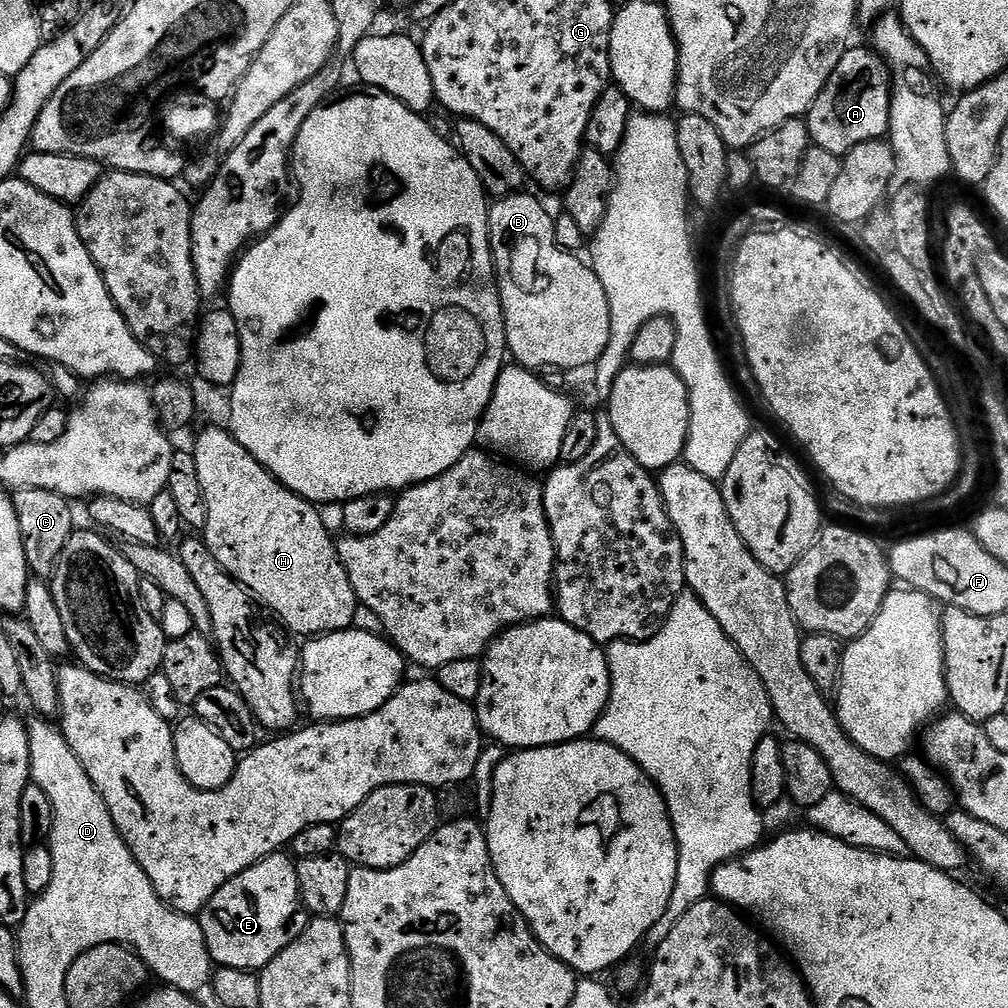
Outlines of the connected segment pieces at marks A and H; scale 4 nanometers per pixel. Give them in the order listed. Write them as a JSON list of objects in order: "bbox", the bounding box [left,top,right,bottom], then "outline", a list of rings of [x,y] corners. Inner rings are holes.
[{"bbox":[806,46,893,158],"outline":[[[852,46],[842,54],[838,66],[806,117],[812,144],[841,158],[854,150],[854,146],[862,146],[871,140],[884,140],[889,135],[893,85],[890,69],[875,51],[865,48]]]},{"bbox":[191,427,358,638],"outline":[[[227,427],[201,428],[196,448],[193,447],[191,453],[196,459],[198,479],[206,494],[206,526],[202,529],[202,538],[206,546],[210,546],[210,554],[214,554],[218,566],[229,572],[237,584],[247,588],[269,613],[279,617],[289,633],[297,637],[315,638],[326,632],[342,632],[351,628],[358,601],[336,549],[337,541],[332,540],[320,517],[321,509],[271,476],[234,439]]]}]

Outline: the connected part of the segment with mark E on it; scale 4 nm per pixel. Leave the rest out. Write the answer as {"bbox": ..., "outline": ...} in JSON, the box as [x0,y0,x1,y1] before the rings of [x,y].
{"bbox":[198,851,310,972],"outline":[[[279,851],[242,870],[210,898],[198,919],[213,965],[247,972],[264,968],[302,934],[310,919],[300,898],[296,860]]]}

